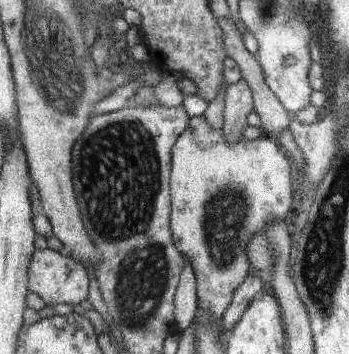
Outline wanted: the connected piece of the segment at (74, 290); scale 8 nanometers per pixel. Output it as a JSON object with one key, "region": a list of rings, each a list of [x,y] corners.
{"region":[[[48,248],[35,251],[30,261],[28,278],[29,292],[34,292],[48,306],[72,304],[79,307],[88,298],[89,275],[85,267],[66,252],[57,253]]]}

